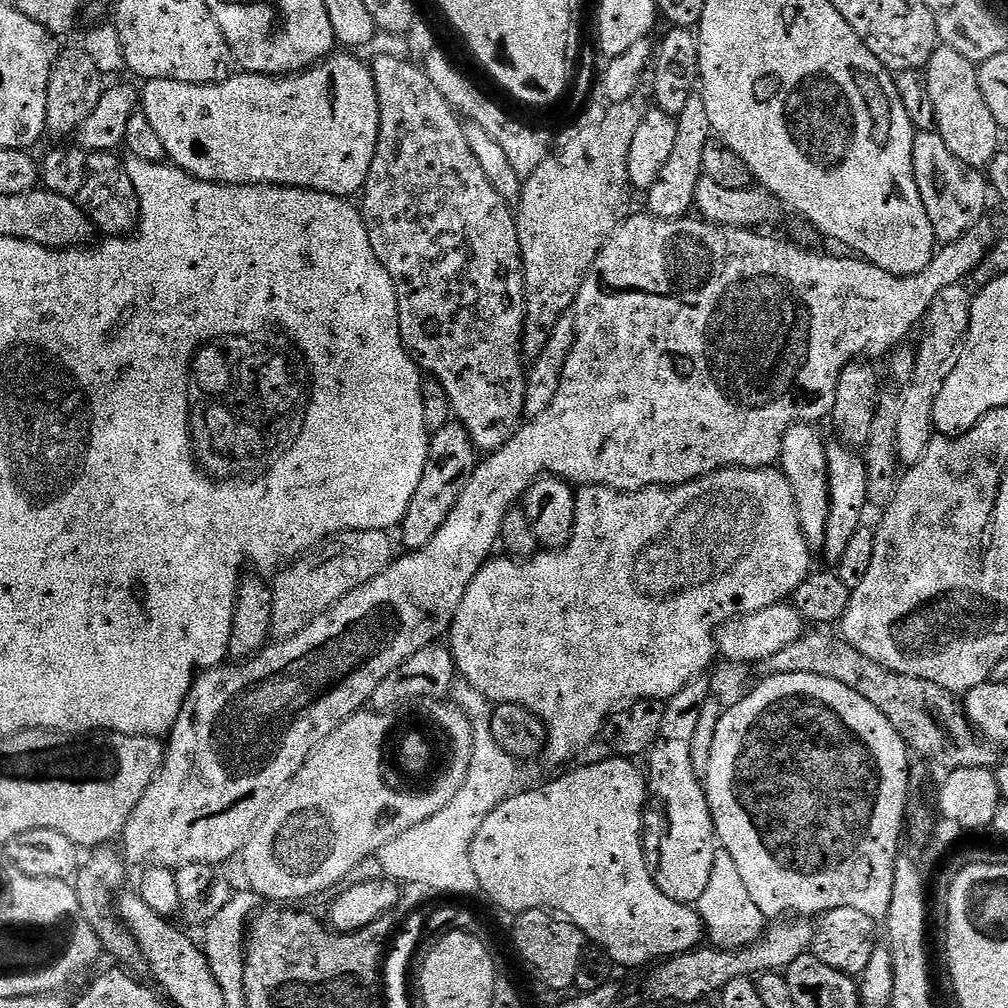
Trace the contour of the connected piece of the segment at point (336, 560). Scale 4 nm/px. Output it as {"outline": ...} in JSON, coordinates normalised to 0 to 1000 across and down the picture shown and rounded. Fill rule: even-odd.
{"outline":[[[338,528],[336,532],[326,535],[313,550],[295,555],[289,562],[283,563],[273,572],[275,575],[271,574],[268,579],[269,634],[277,637],[292,633],[304,620],[321,610],[340,591],[367,578],[372,571],[378,571],[391,555],[389,540],[385,534],[385,528]]]}

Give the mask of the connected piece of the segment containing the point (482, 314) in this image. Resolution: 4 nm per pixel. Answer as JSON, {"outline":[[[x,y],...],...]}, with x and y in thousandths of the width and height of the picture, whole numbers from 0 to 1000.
{"outline":[[[369,56],[367,66],[371,85],[375,93],[375,109],[377,110],[377,128],[375,129],[375,145],[371,153],[371,161],[367,165],[367,173],[361,182],[359,191],[359,209],[361,223],[367,232],[367,244],[371,244],[371,252],[375,260],[387,272],[393,285],[393,299],[397,313],[397,334],[401,345],[413,359],[418,370],[433,377],[442,387],[448,400],[449,414],[466,431],[477,449],[487,450],[500,443],[517,424],[520,412],[520,379],[522,376],[522,358],[518,352],[520,339],[520,261],[516,255],[516,241],[512,216],[505,199],[497,196],[494,188],[482,177],[478,165],[474,165],[474,157],[470,157],[470,149],[466,149],[466,141],[462,141],[460,123],[451,107],[442,101],[438,93],[435,93],[435,85],[427,81],[420,66],[408,63],[408,59],[387,58],[386,56]]]}

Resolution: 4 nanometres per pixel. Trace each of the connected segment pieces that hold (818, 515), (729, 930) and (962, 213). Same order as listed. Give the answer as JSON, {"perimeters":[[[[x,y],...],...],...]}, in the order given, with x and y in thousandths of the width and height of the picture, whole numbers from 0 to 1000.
{"perimeters":[[[[788,421],[776,435],[776,446],[772,457],[778,472],[784,478],[788,498],[794,515],[794,525],[802,543],[813,546],[819,534],[819,516],[823,514],[821,471],[819,470],[819,437],[809,429],[806,421]]],[[[711,843],[708,847],[708,863],[704,863],[704,875],[688,900],[694,906],[701,932],[715,942],[739,940],[758,928],[760,910],[740,884],[728,851],[724,851],[724,847],[717,843]]],[[[926,129],[909,132],[905,168],[913,195],[919,204],[919,212],[923,216],[923,224],[927,224],[927,232],[934,243],[954,236],[965,224],[977,217],[980,194],[982,198],[982,184],[977,172],[959,167],[953,159],[946,157],[946,153],[938,149],[938,141],[935,141],[932,131]]]]}

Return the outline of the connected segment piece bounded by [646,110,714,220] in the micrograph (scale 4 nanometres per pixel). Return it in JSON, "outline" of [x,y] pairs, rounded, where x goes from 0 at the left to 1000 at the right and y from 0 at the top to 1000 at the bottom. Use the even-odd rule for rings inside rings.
{"outline":[[[689,109],[684,110],[672,118],[673,138],[669,141],[669,150],[665,153],[665,161],[661,161],[655,174],[655,180],[649,186],[642,188],[642,209],[652,218],[678,218],[688,209],[690,200],[690,186],[698,175],[700,145],[708,135],[704,117],[695,114],[693,110],[690,111]]]}

